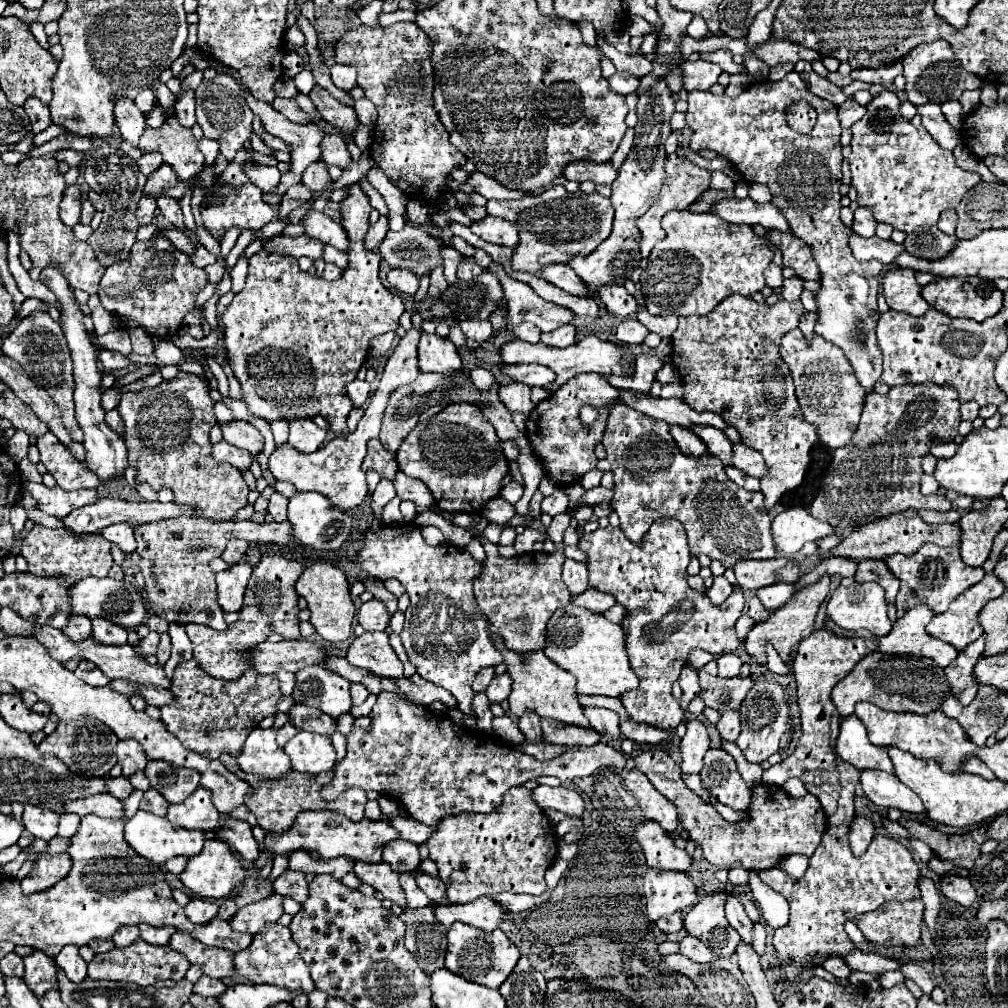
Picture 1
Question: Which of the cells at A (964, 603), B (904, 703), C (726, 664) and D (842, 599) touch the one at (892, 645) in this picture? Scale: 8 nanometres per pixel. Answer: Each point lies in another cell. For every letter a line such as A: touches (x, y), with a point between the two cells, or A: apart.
A: touches (938, 636)
B: touches (910, 655)
C: apart
D: touches (886, 634)

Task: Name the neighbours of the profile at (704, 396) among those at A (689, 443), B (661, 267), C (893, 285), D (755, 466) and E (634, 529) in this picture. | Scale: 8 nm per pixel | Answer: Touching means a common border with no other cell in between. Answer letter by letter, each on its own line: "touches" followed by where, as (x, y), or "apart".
A: apart
B: touches (716, 306)
C: apart
D: touches (761, 454)
E: touches (764, 500)

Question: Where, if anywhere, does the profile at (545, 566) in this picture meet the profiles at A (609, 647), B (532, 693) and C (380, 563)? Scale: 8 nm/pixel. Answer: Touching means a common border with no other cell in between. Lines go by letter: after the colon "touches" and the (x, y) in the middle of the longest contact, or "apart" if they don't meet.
A: touches (549, 619)
B: touches (510, 648)
C: touches (475, 599)

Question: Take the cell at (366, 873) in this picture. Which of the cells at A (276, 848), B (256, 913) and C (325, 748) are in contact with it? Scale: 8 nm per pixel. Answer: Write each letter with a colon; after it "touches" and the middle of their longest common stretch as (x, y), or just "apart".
A: touches (369, 861)
B: apart
C: apart

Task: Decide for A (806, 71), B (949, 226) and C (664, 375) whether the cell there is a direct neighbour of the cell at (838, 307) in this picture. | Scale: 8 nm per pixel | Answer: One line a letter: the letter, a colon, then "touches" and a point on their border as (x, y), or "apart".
A: touches (811, 91)
B: apart
C: apart

